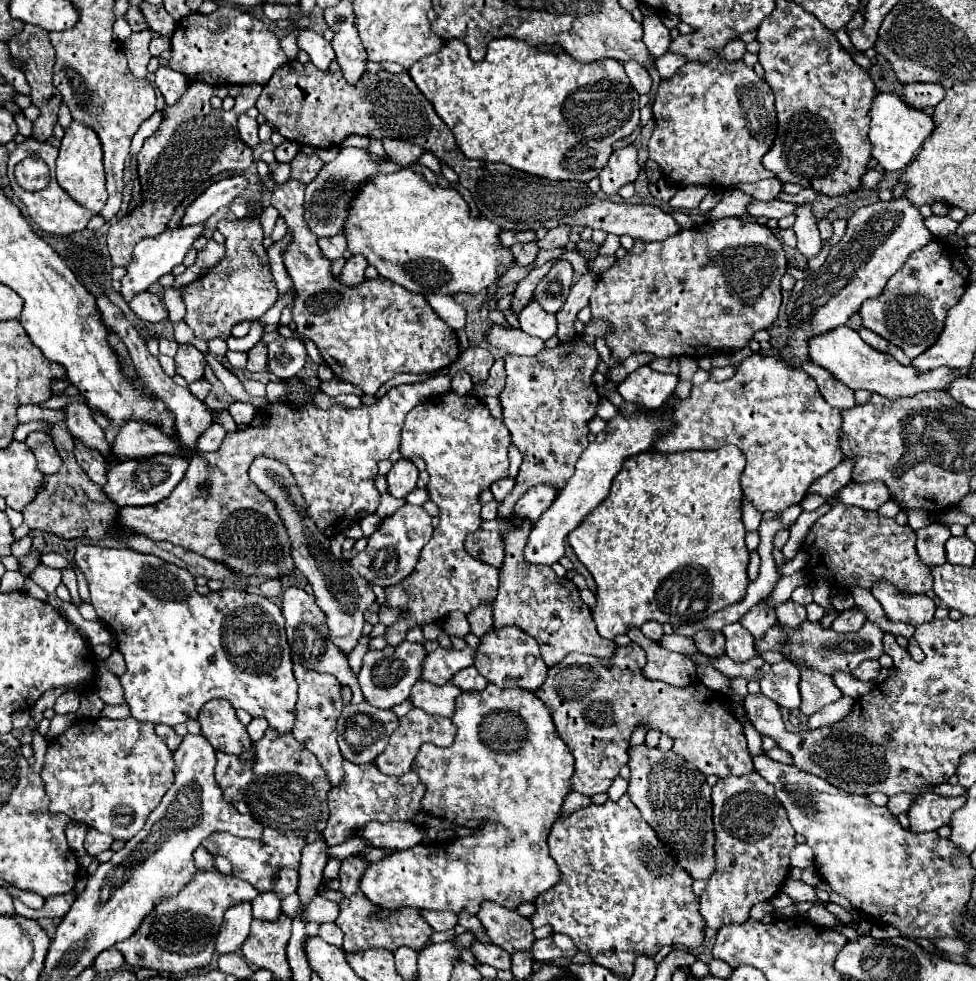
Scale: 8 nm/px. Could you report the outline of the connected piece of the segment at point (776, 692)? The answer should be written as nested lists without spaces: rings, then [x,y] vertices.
[[[788,660],[772,664],[772,670],[768,674],[762,674],[760,678],[760,691],[781,707],[790,710],[800,708],[796,666]]]

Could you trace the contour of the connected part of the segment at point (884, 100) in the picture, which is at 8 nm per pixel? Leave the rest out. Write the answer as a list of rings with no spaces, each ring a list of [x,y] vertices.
[[[882,92],[874,98],[872,110],[870,110],[868,138],[872,142],[872,156],[878,160],[878,164],[886,172],[902,170],[912,160],[912,156],[922,148],[922,144],[926,142],[926,138],[932,134],[934,128],[936,128],[936,122],[930,114],[926,114],[922,110],[908,108],[902,102],[902,98],[896,94]]]

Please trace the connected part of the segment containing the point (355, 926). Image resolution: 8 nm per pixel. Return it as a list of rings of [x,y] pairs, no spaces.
[[[352,854],[346,860],[342,860],[338,878],[340,878],[340,892],[344,894],[344,900],[340,902],[340,914],[336,918],[336,924],[344,932],[344,950],[354,954],[354,952],[364,952],[366,948],[382,946],[394,952],[400,946],[408,946],[420,952],[430,942],[430,936],[436,930],[424,920],[422,910],[416,910],[416,908],[398,908],[398,910],[392,910],[388,916],[380,918],[378,914],[382,914],[384,908],[378,908],[374,902],[368,902],[364,894],[360,894],[360,874],[364,874],[368,864],[370,862],[364,860],[360,854]]]

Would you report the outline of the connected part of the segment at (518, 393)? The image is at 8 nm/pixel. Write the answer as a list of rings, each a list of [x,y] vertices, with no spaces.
[[[590,320],[580,338],[564,342],[554,350],[542,350],[536,358],[506,354],[506,388],[500,394],[504,408],[504,426],[512,434],[512,442],[524,454],[524,462],[516,476],[512,494],[500,504],[500,518],[512,514],[512,504],[536,484],[552,484],[562,490],[574,474],[574,464],[588,446],[588,420],[596,414],[600,396],[592,382],[592,372],[598,364],[594,338],[606,336],[608,324]]]

